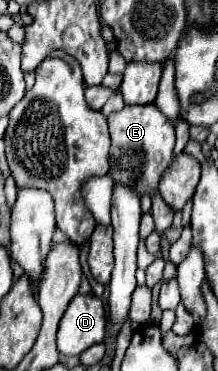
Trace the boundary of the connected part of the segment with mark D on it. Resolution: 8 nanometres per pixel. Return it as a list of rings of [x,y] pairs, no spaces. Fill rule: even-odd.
[[[92,293],[77,294],[61,317],[57,349],[61,355],[81,355],[87,347],[101,343],[107,333],[106,307]]]

